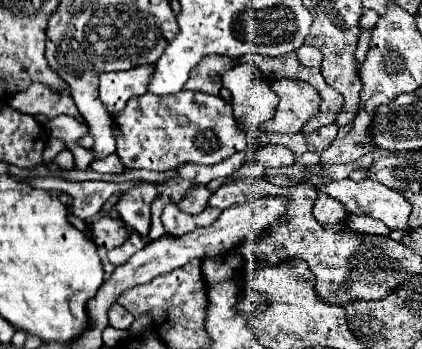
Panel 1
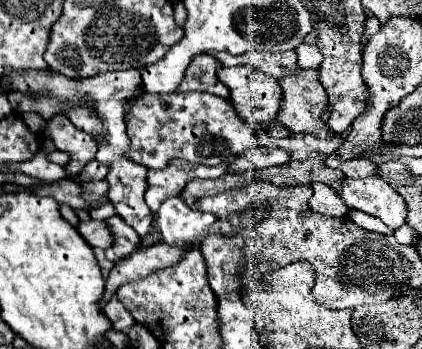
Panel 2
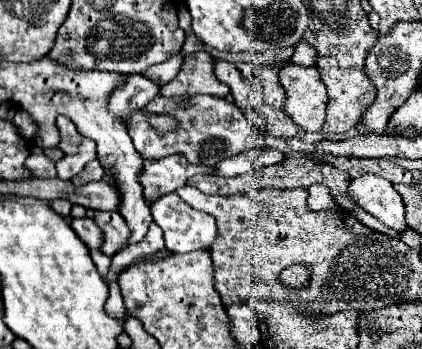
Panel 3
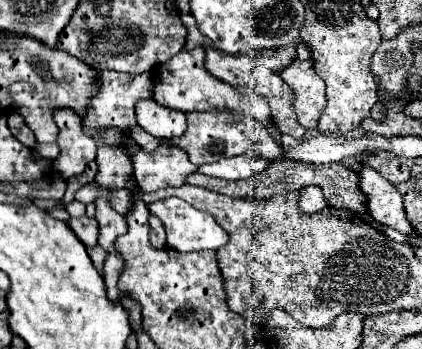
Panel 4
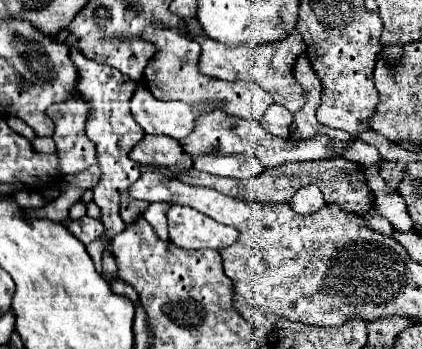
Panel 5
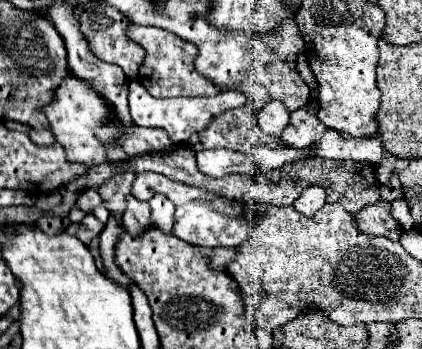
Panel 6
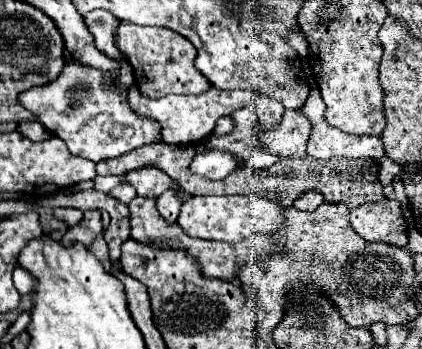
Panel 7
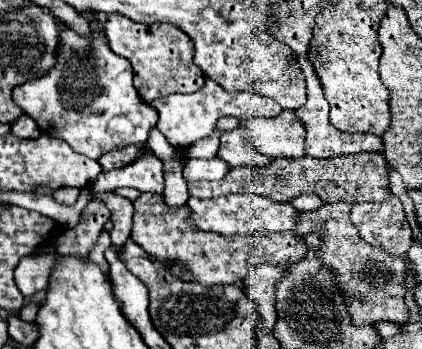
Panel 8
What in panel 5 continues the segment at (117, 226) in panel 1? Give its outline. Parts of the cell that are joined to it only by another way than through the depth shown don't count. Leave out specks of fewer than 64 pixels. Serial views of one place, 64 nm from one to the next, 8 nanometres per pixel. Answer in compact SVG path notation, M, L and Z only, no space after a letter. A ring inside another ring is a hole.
M80 218L80 224L76 224L76 220L70 220L68 222L68 230L82 242L82 244L90 244L92 240L100 238L102 232L104 232L104 226L100 224L100 220L94 220L94 218Z

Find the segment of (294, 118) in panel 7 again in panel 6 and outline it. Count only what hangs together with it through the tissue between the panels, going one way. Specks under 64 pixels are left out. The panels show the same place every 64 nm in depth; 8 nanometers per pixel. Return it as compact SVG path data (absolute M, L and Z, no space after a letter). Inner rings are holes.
M312 100L310 104L306 104L304 108L296 110L290 114L290 124L288 128L282 132L282 140L288 144L288 146L294 146L294 148L306 148L310 146L312 142L316 142L328 128L310 112L310 106L312 106Z

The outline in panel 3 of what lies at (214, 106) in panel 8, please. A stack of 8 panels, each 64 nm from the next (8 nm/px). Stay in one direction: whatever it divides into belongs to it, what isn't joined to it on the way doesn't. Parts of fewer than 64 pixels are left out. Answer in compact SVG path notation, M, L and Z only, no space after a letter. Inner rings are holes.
M152 116L150 118L152 120L152 124L156 126L156 128L160 128L162 132L170 132L170 130L176 130L176 120L174 118L170 118L170 116Z

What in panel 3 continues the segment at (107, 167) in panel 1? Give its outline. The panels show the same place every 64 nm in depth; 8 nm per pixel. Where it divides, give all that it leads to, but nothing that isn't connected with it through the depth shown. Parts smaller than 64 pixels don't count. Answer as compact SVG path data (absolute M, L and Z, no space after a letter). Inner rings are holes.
M94 160L94 162L90 162L90 164L84 168L84 172L80 172L80 176L78 176L78 182L80 182L80 184L84 184L84 182L102 180L102 174L104 174L104 170L102 170L100 162L98 162L98 160Z

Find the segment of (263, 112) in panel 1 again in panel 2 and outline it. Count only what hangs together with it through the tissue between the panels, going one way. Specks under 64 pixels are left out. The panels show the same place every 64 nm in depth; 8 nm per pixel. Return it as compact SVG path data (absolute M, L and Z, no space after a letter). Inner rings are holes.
M246 64L246 66L234 66L234 68L220 68L218 70L218 78L222 84L228 86L230 90L230 102L236 108L236 112L242 116L244 122L248 124L262 124L262 122L270 122L270 130L268 134L274 138L286 138L290 136L290 132L286 128L282 128L280 124L276 124L276 114L280 108L280 84L276 78L260 72L258 68Z

